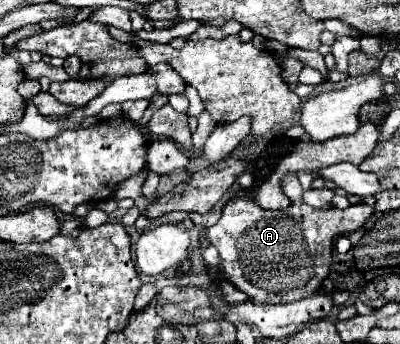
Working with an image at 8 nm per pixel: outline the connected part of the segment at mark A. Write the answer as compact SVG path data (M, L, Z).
M296 175L282 179L282 191L292 201L284 213L266 211L250 199L236 199L226 203L220 221L208 227L208 239L220 251L226 279L250 295L254 303L288 303L316 293L328 277L336 239L360 229L372 215L372 207L366 203L350 205L344 211L338 207L314 209L306 205Z

